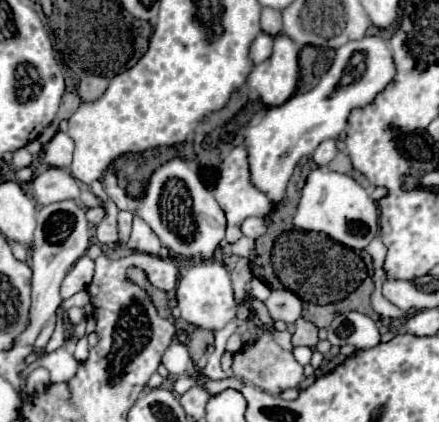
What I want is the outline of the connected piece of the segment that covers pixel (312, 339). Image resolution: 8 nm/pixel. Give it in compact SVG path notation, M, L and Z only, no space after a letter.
M298 319L298 323L296 323L296 343L318 343L318 329L312 323Z

